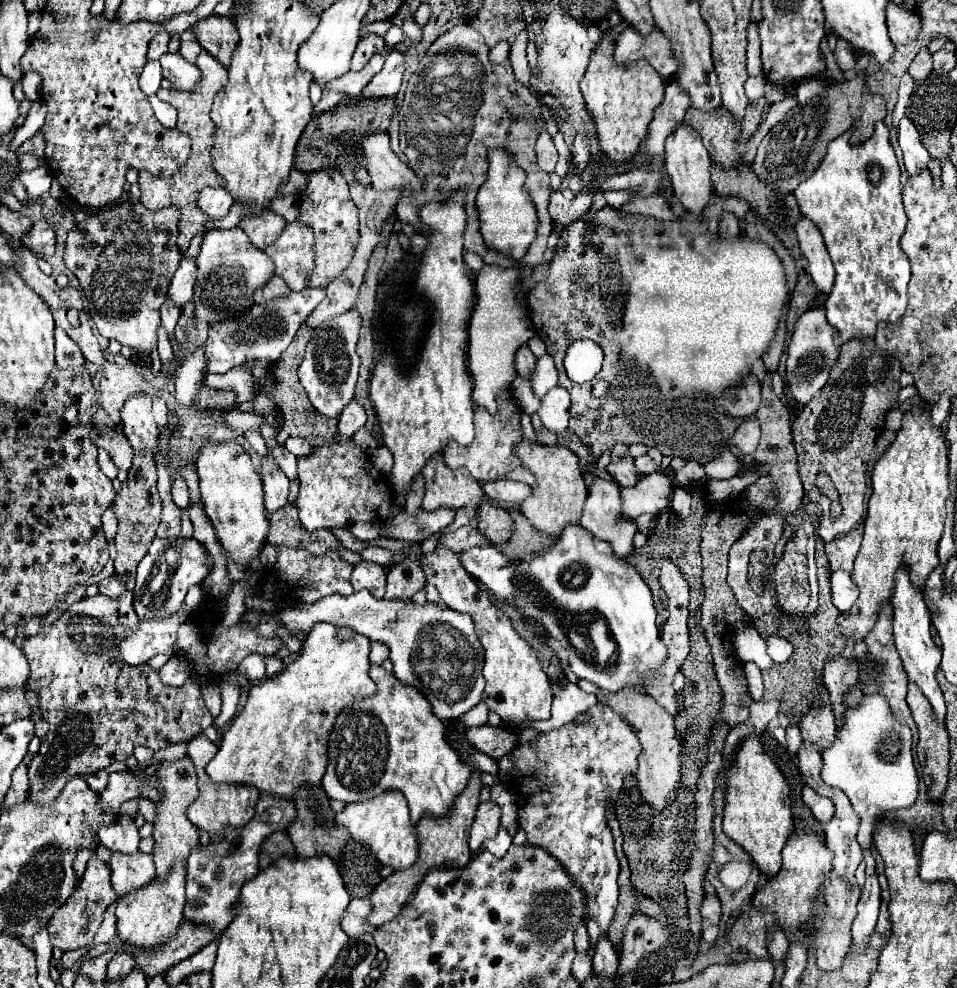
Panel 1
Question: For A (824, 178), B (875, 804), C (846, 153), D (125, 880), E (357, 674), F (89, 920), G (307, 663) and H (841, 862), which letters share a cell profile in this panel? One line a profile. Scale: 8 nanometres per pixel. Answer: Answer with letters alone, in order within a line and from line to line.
A C
B
D
E G
F
H

